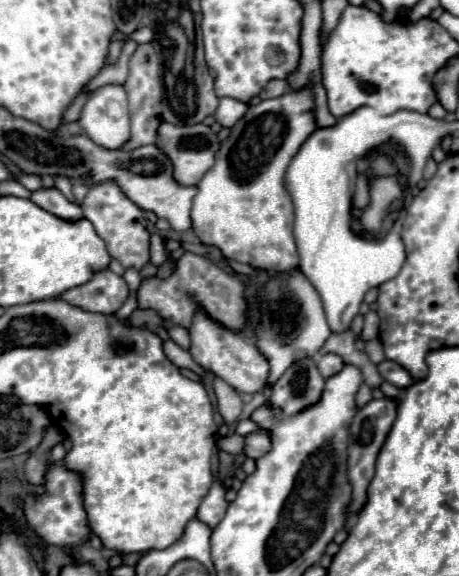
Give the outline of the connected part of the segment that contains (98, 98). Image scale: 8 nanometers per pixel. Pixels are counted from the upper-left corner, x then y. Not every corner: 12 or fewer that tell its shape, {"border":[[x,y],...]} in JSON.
{"border":[[123,86],[91,92],[77,124],[97,146],[129,136]]}

